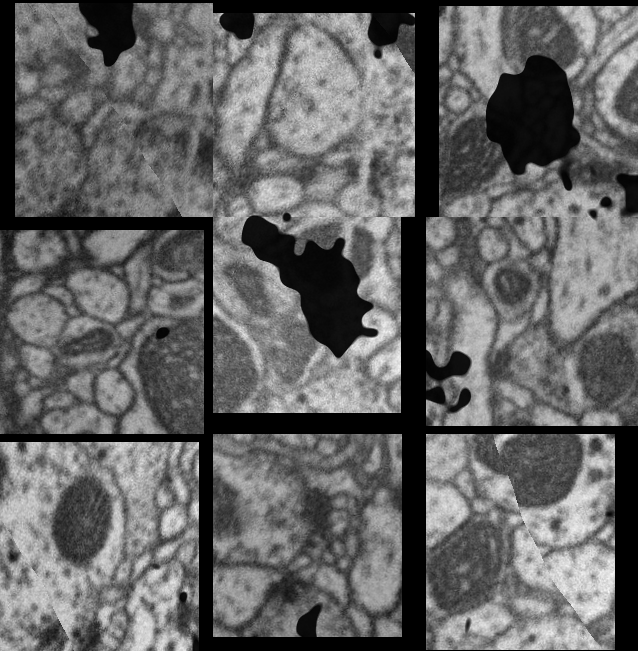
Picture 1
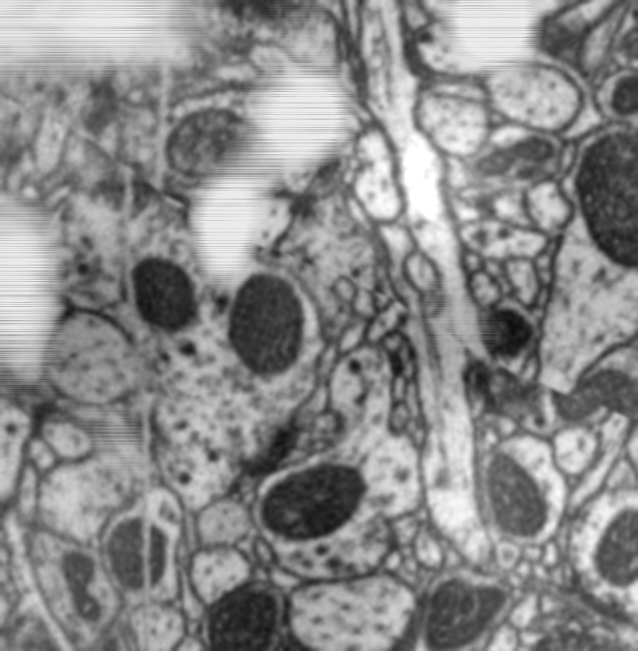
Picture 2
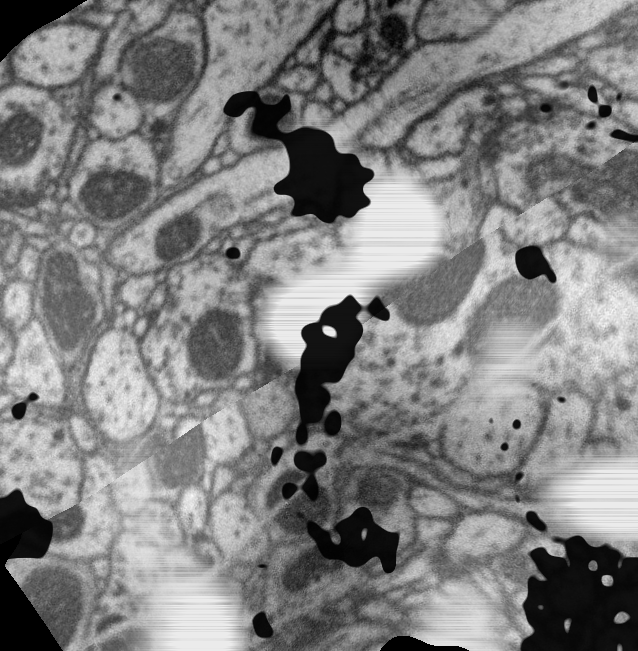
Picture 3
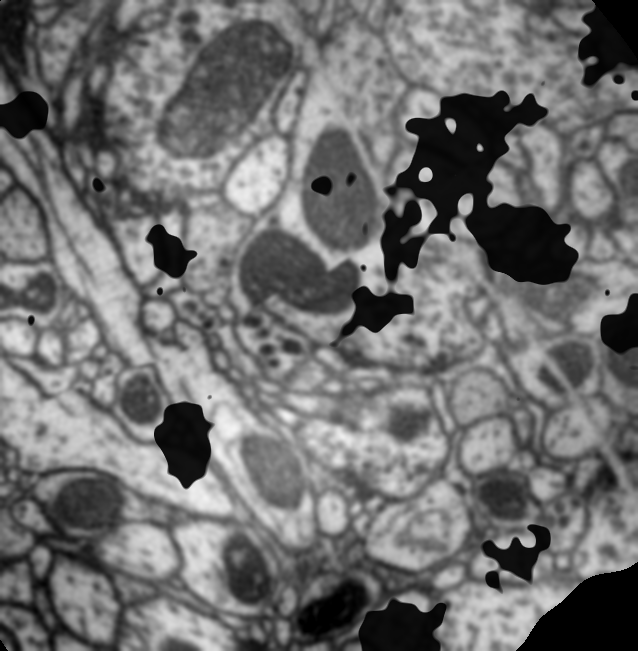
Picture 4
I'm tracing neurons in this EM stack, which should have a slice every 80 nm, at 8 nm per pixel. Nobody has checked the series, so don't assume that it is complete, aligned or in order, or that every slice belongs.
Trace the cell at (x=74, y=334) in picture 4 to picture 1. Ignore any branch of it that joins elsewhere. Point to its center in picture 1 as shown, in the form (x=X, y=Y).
(x=61, y=427)

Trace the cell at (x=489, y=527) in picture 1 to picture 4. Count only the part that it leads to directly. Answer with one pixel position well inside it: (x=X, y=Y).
(x=505, y=500)

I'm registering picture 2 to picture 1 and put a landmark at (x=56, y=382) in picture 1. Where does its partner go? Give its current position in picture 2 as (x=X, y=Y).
(x=476, y=194)

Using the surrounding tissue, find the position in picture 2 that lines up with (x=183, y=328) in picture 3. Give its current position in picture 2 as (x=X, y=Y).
(x=354, y=518)

